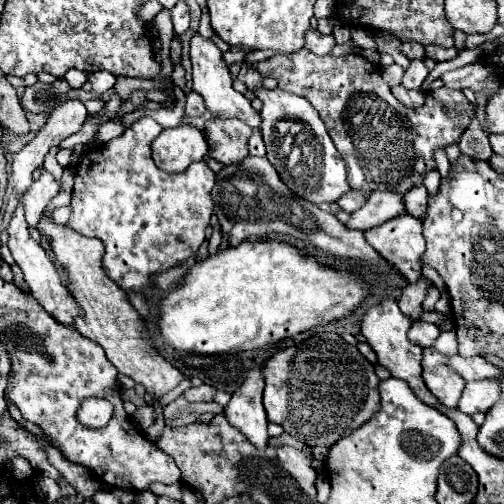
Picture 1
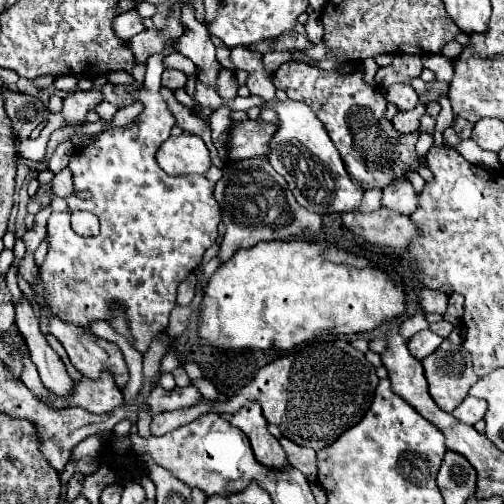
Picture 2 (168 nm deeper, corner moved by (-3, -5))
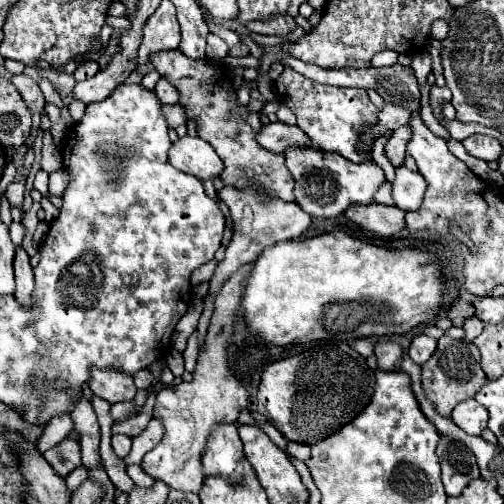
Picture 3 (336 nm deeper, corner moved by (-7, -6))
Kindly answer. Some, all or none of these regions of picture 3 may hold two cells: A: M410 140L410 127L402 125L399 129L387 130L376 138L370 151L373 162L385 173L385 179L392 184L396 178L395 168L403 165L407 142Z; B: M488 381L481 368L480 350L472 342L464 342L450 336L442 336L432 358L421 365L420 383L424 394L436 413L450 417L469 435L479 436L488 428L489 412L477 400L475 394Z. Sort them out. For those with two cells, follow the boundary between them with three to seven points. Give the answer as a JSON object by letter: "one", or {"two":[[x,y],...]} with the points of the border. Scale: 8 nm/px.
{"A":{"two":[[393,131],[384,144],[383,153],[395,167]]},"B":{"two":[[473,399],[468,398],[459,402],[450,411],[450,416]]}}

